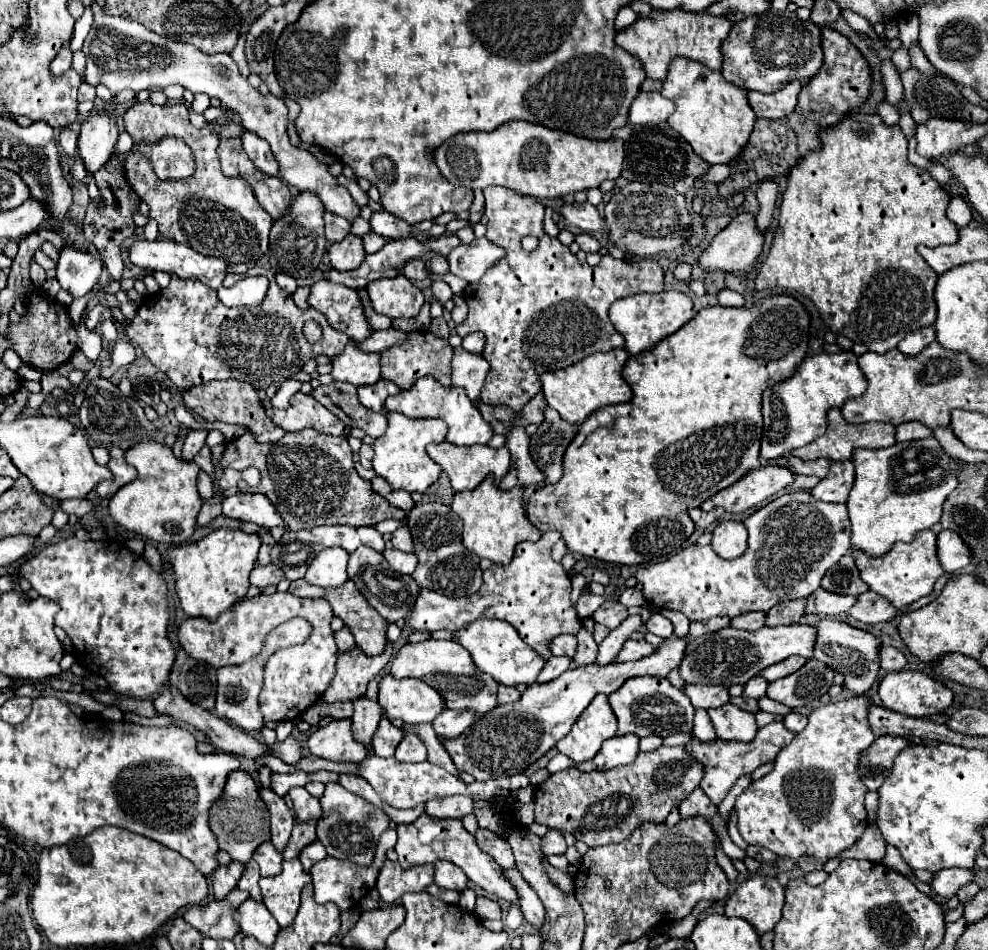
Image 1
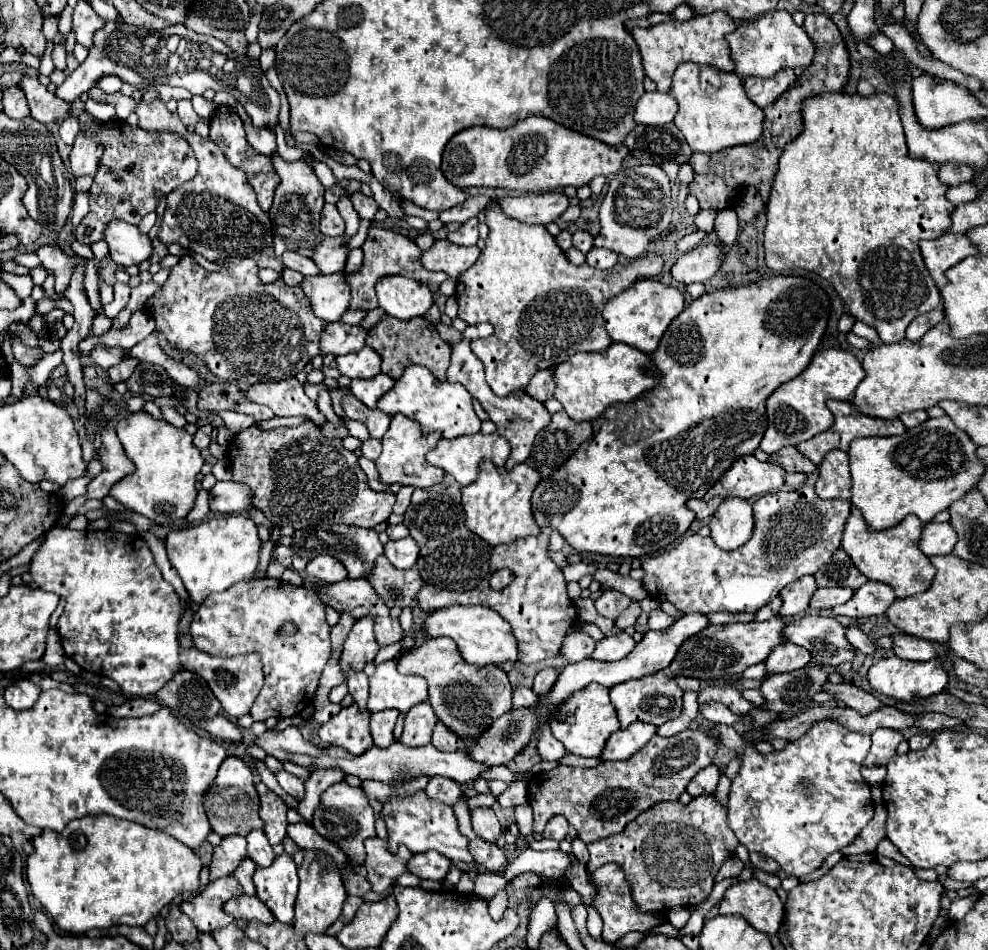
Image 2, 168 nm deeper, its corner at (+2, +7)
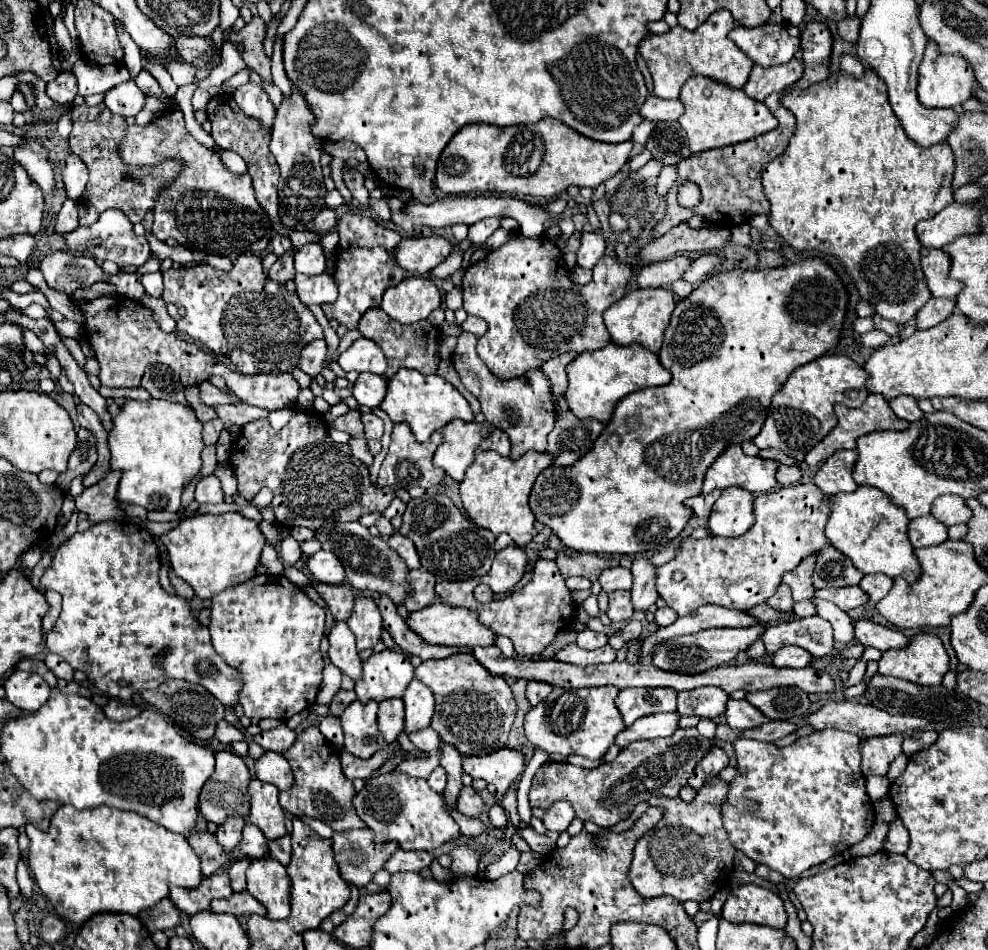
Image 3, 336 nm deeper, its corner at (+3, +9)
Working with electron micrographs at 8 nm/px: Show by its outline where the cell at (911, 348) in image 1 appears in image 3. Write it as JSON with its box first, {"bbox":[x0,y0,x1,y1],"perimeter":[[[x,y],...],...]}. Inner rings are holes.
{"bbox":[914,298,956,330],"perimeter":[[[930,298],[916,314],[916,320],[914,320],[916,330],[926,330],[926,328],[940,324],[942,320],[946,320],[954,312],[954,306],[956,306],[954,300]]]}

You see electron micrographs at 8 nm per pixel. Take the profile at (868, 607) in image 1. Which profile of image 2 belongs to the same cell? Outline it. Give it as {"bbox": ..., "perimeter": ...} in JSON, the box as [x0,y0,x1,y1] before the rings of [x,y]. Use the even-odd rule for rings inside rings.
{"bbox":[833,580,893,618],"perimeter":[[[869,580],[859,590],[855,590],[853,598],[847,604],[835,606],[833,612],[855,616],[855,618],[877,616],[877,614],[883,614],[891,602],[893,602],[893,588],[889,584]]]}

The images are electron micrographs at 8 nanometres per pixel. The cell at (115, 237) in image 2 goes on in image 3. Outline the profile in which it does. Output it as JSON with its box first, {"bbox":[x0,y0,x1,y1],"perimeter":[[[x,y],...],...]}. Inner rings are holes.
{"bbox":[66,210,151,266],"perimeter":[[[106,210],[100,214],[98,222],[92,226],[80,226],[74,232],[66,234],[66,244],[68,250],[74,254],[84,254],[84,256],[94,256],[98,260],[112,260],[118,266],[142,266],[151,254],[148,241],[143,236],[136,236],[132,230],[132,222],[128,216],[120,210]]]}

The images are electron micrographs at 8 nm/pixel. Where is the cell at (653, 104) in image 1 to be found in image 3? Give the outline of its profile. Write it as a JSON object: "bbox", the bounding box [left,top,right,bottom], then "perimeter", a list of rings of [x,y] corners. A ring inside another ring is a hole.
{"bbox":[640,96,684,122],"perimeter":[[[648,96],[640,108],[640,114],[652,122],[678,120],[682,116],[682,112],[684,112],[684,106],[680,100],[664,100],[658,96]]]}

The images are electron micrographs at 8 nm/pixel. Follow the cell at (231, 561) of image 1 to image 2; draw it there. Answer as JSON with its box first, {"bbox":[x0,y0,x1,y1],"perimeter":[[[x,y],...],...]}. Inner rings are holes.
{"bbox":[167,514,261,604],"perimeter":[[[229,514],[205,520],[197,526],[175,530],[167,534],[167,558],[179,572],[191,600],[201,604],[209,594],[223,592],[235,582],[251,580],[259,564],[261,540],[257,526],[243,514]]]}

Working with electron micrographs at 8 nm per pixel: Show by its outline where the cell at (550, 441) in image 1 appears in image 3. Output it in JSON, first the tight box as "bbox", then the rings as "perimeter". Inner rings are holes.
{"bbox":[544,410,604,466],"perimeter":[[[570,410],[560,412],[556,416],[554,430],[548,434],[544,454],[554,456],[556,466],[570,466],[592,448],[602,428],[604,424],[594,418],[580,420]]]}

